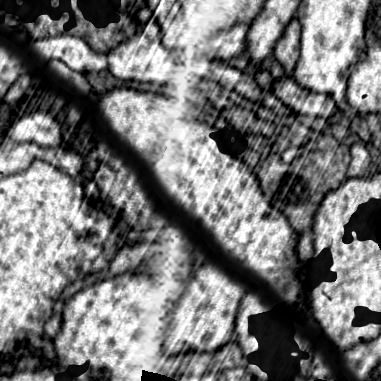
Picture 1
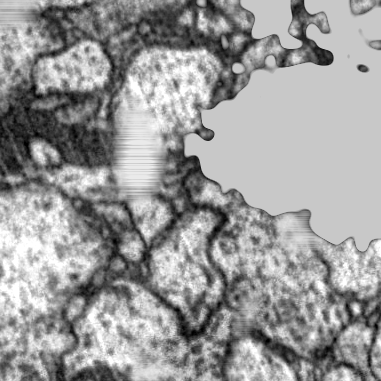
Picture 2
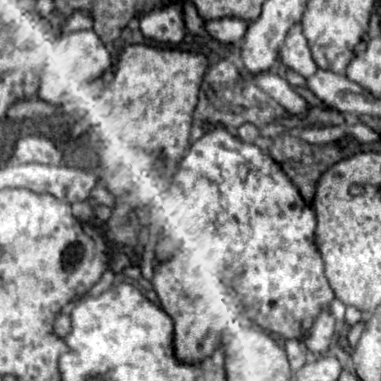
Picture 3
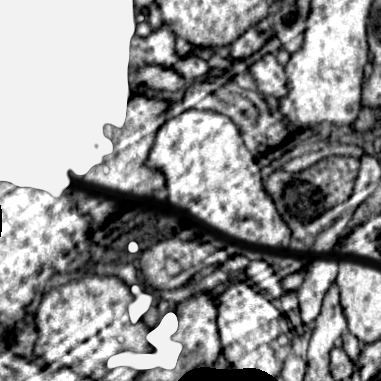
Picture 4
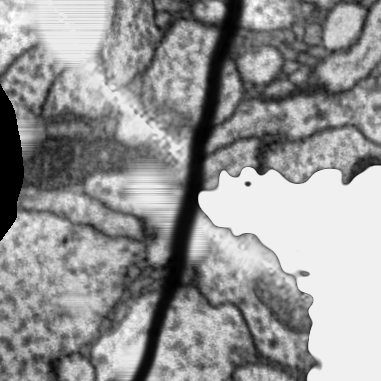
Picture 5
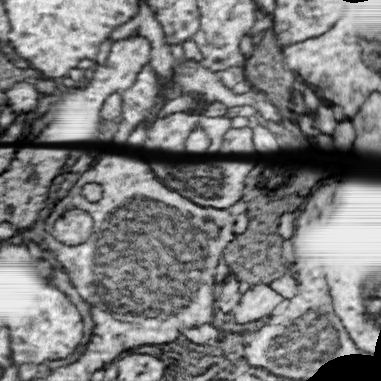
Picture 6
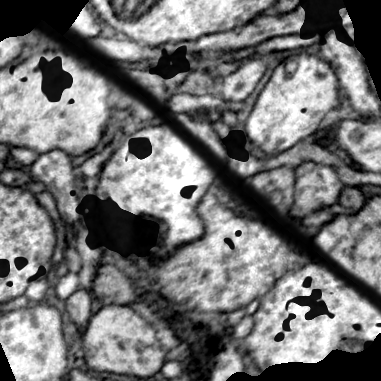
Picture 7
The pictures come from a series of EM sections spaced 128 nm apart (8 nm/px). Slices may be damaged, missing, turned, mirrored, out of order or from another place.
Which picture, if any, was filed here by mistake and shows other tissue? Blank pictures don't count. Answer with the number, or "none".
6

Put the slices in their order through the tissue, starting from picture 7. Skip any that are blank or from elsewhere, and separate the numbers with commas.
7, 4, 1, 3, 2, 5

